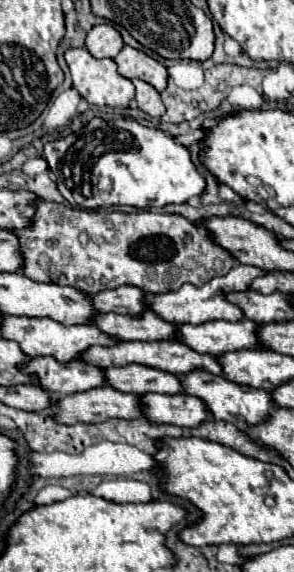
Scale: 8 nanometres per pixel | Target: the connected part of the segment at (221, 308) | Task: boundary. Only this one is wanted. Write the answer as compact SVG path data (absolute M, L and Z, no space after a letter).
M236 265L234 269L230 269L228 275L224 277L214 277L212 281L196 287L196 285L182 285L178 291L168 291L168 293L146 293L144 295L144 307L152 313L156 313L160 319L170 321L170 323L190 323L190 325L198 325L204 321L216 321L216 319L224 319L224 321L240 321L244 317L242 309L236 305L230 305L228 301L224 301L224 293L230 291L246 291L250 289L250 283L254 277L264 275L264 269L256 269L252 265Z

